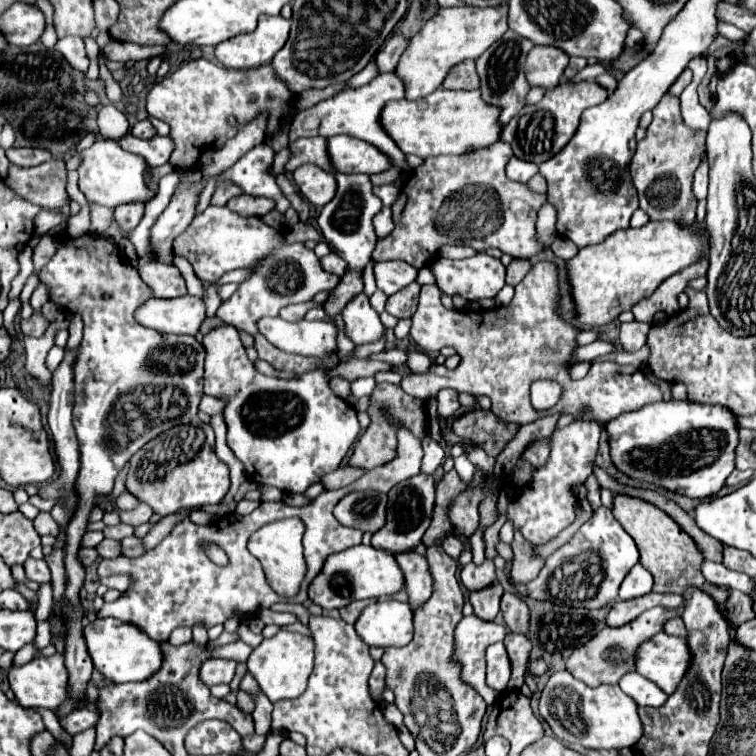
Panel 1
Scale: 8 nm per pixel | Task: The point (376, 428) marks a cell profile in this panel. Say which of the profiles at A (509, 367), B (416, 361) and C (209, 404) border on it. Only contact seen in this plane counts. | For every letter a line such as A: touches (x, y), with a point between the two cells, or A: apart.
A: touches (411, 395)
B: apart
C: apart

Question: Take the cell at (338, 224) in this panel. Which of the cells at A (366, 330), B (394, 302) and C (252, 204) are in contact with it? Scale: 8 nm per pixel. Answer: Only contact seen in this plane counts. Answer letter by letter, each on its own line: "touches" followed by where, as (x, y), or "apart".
A: touches (350, 299)
B: apart
C: apart

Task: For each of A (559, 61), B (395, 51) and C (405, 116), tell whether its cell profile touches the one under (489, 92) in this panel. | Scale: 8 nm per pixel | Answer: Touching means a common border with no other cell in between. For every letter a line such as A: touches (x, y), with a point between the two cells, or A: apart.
A: touches (523, 70)
B: apart
C: touches (491, 105)

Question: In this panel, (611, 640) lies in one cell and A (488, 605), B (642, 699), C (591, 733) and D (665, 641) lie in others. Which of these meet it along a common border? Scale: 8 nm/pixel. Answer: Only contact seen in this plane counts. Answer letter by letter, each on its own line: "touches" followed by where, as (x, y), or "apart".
A: apart
B: touches (623, 675)
C: touches (586, 683)
D: touches (639, 644)

